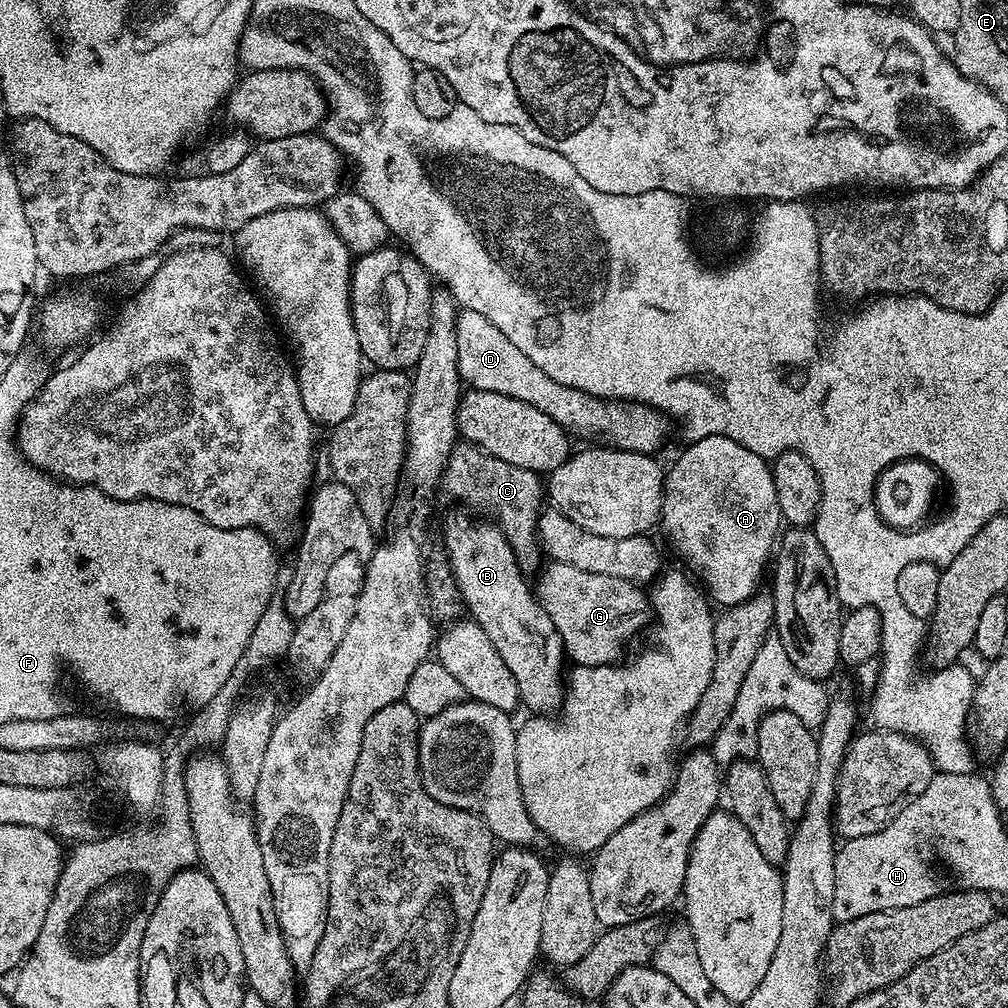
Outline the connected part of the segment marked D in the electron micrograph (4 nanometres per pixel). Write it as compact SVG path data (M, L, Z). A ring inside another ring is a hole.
M465 308L456 313L456 338L458 340L458 370L460 379L469 389L477 392L506 394L532 406L538 406L565 430L580 436L601 436L605 445L630 452L656 454L668 436L669 417L651 404L637 404L634 400L609 400L606 396L586 394L577 388L554 382L490 318L478 310Z

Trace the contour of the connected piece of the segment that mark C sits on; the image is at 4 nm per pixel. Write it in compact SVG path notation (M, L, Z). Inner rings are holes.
M460 442L444 464L442 488L454 499L461 500L465 509L483 514L500 525L521 569L541 567L542 549L536 531L536 522L546 500L546 484L541 473L510 466L510 462L502 462L502 458L491 456L474 444Z

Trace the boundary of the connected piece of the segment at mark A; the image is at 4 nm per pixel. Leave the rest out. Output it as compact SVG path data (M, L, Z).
M707 436L693 440L687 447L673 462L672 469L667 469L659 523L664 526L664 532L668 535L669 542L676 547L677 554L692 567L691 575L703 585L707 595L715 603L717 600L720 606L741 604L755 596L761 587L760 579L763 576L765 579L782 528L771 467L766 463L765 457L746 450L746 446L738 446L738 442L725 436Z

